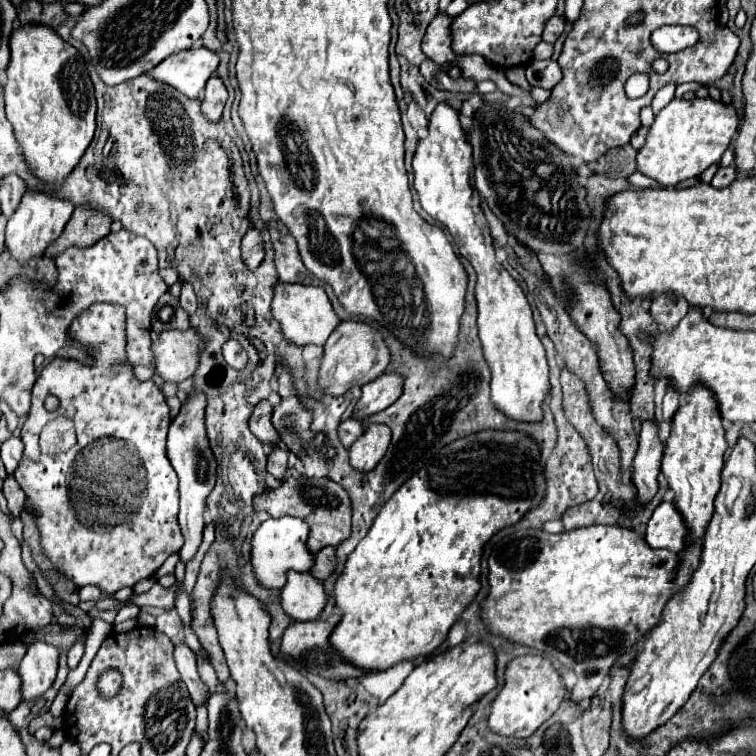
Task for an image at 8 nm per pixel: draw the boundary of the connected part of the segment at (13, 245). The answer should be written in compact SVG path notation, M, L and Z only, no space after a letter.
M27 188L25 198L21 200L21 204L17 206L17 210L13 212L13 216L7 222L7 236L5 236L5 244L11 250L13 258L25 262L33 256L39 256L45 252L45 248L57 240L57 236L63 232L65 224L69 222L71 214L73 214L73 202L71 200L63 200L63 198L55 198L55 196L47 196L41 192L33 192L31 188Z

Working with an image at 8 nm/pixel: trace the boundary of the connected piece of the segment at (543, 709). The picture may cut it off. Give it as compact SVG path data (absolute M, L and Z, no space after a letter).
M519 656L509 662L505 670L505 686L491 704L489 728L503 736L529 738L551 714L559 708L565 698L565 682L555 666L543 656Z

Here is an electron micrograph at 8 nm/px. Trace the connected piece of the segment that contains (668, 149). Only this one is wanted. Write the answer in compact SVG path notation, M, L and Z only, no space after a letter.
M693 98L693 100L671 100L657 116L647 134L645 146L637 154L637 170L649 178L655 178L661 186L675 186L681 180L695 178L711 164L717 164L727 150L731 138L735 136L739 126L739 116L733 104L723 104L713 98Z

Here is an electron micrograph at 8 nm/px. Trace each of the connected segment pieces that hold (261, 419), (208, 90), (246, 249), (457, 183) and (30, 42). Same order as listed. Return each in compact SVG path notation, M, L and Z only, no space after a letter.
M263 400L263 402L257 404L257 408L253 410L253 414L251 414L251 418L249 418L249 428L251 428L251 432L253 432L263 444L269 444L269 446L279 444L279 436L277 436L273 424L271 424L271 412L273 412L271 404L269 404L267 400Z
M211 76L205 86L205 96L203 96L203 106L201 106L203 114L209 116L209 120L219 122L227 98L229 98L229 92L227 92L225 84L221 82L221 78Z
M251 228L251 230L243 236L241 254L243 254L243 262L245 262L249 268L257 268L257 266L263 262L265 248L263 248L263 238L261 238L259 230Z
M439 104L429 118L429 136L417 146L413 170L413 186L419 194L421 208L449 230L459 254L469 260L477 274L477 326L485 358L493 372L493 404L513 420L541 420L541 404L549 394L549 366L545 350L535 334L531 306L521 286L495 258L493 238L479 206L479 194L469 182L473 176L471 148L465 140L465 130L459 124L459 112L449 104Z
M25 24L11 32L11 60L5 70L5 110L35 176L59 186L93 140L95 94L79 52L43 24Z

